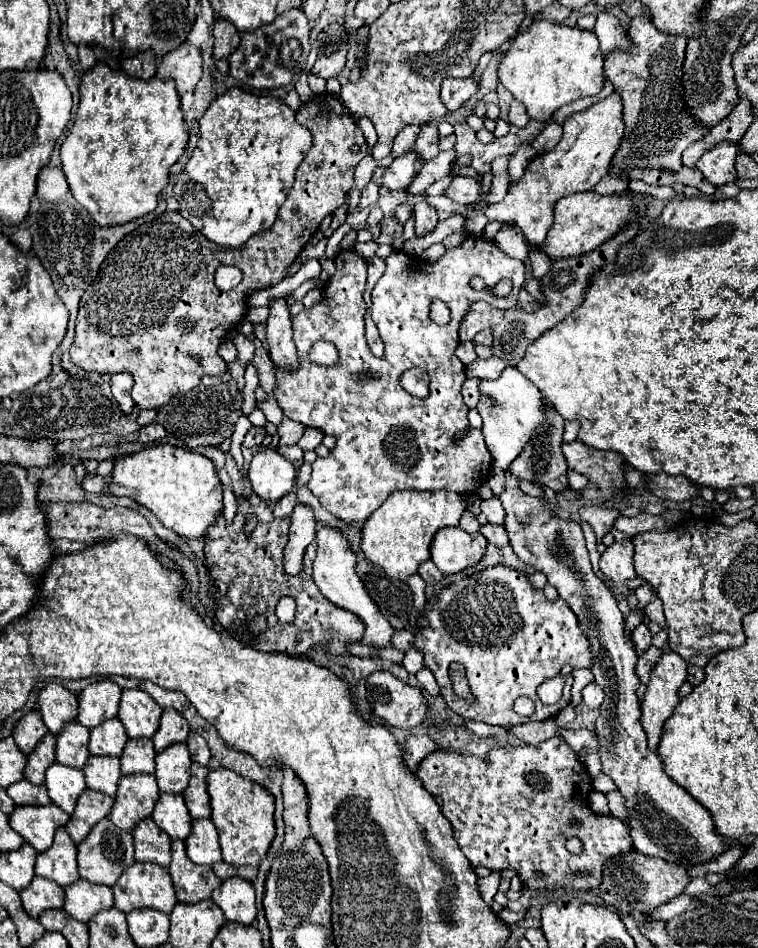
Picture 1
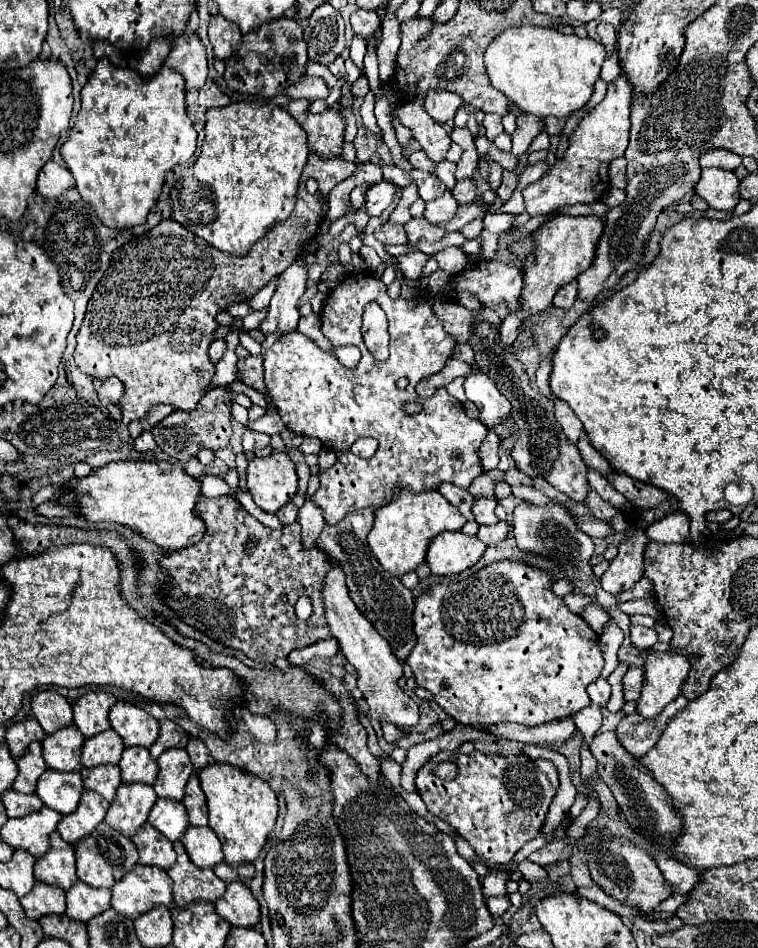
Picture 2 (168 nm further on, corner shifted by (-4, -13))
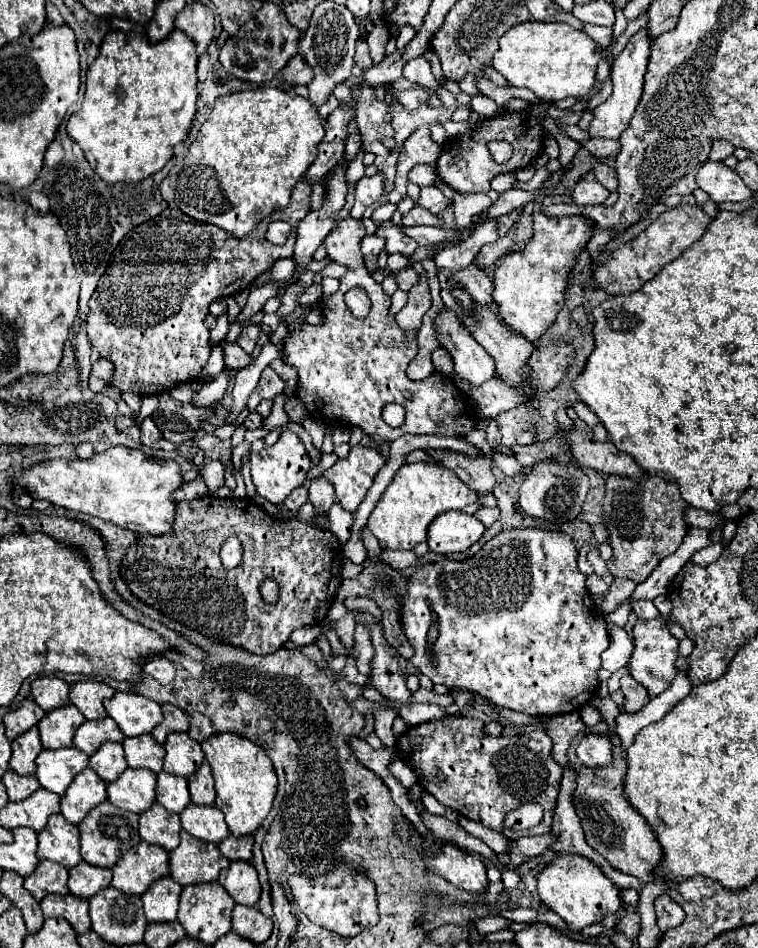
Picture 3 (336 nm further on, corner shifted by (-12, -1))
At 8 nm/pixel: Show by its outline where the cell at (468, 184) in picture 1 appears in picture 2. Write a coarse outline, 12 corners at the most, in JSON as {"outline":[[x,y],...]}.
{"outline":[[449,191],[425,203],[423,217],[435,225],[455,217],[457,201]]}

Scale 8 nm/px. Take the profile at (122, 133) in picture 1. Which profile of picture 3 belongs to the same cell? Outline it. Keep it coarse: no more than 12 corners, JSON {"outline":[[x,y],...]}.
{"outline":[[111,31],[67,121],[93,171],[139,183],[197,117],[197,51]]}

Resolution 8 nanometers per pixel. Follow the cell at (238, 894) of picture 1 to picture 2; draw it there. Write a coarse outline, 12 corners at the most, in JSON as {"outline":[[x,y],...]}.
{"outline":[[241,881],[227,885],[215,909],[235,927],[259,923],[259,903]]}

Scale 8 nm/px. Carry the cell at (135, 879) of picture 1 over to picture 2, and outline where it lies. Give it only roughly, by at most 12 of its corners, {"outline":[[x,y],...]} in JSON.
{"outline":[[135,865],[113,885],[111,907],[139,917],[173,907],[167,871]]}

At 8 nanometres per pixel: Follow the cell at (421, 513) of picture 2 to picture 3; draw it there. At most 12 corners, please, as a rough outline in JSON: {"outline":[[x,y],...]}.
{"outline":[[405,463],[369,515],[387,549],[477,495],[449,469]]}

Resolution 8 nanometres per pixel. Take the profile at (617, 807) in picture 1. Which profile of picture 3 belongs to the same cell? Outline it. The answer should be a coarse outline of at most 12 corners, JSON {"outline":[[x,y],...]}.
{"outline":[[585,735],[577,745],[583,765],[599,769],[611,765],[609,737]]}

